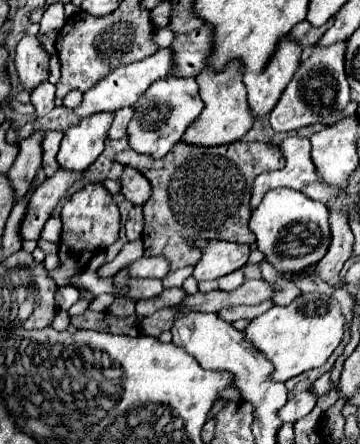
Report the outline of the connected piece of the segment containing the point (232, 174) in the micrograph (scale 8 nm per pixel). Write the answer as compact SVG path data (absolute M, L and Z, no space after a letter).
M180 141L168 155L164 155L164 159L148 159L148 155L128 149L118 153L116 161L136 167L150 181L152 197L144 203L144 255L166 257L174 271L198 263L198 239L224 239L252 245L254 235L248 229L252 181L262 171L284 167L284 157L276 145L240 141L216 147Z

